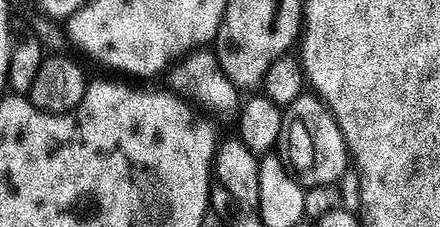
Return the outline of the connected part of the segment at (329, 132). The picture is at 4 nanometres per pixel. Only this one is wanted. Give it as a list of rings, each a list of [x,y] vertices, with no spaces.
[[[316,95],[295,99],[295,103],[284,110],[279,149],[285,164],[309,189],[324,185],[336,186],[337,180],[351,169],[349,148],[343,131],[328,105]]]

